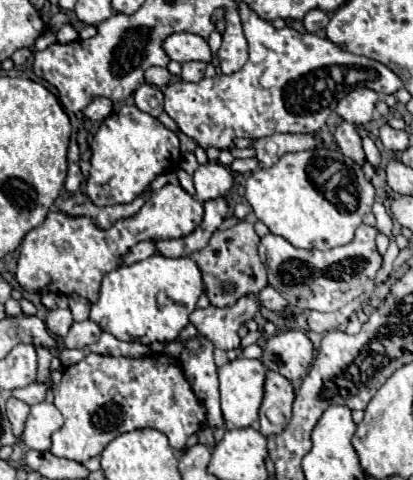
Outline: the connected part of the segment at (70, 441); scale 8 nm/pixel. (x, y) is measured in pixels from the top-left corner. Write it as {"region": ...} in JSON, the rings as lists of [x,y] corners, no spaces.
{"region":[[[87,354],[81,362],[63,370],[61,382],[53,388],[53,396],[53,404],[63,414],[65,424],[53,434],[49,452],[81,464],[93,456],[101,456],[105,446],[119,434],[137,428],[155,428],[169,438],[171,448],[181,450],[207,414],[187,384],[179,362],[165,354],[139,360]]]}

